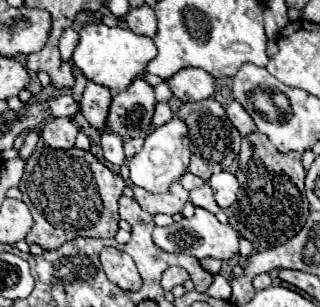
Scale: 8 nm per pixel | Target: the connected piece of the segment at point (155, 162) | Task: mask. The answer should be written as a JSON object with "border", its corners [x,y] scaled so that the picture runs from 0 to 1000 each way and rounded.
{"border":[[[538,384],[525,404],[494,410],[456,456],[444,489],[413,508],[400,521],[400,547],[406,547],[406,586],[463,619],[463,625],[519,625],[531,612],[531,599],[563,593],[563,580],[575,573],[581,547],[594,528],[594,489],[588,489],[588,417],[563,384]]]}

